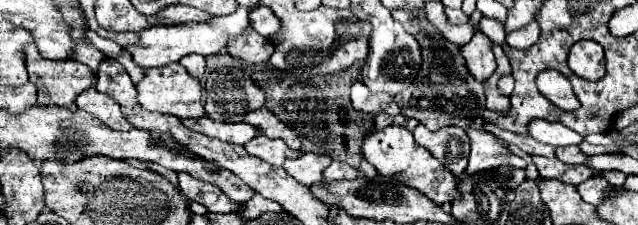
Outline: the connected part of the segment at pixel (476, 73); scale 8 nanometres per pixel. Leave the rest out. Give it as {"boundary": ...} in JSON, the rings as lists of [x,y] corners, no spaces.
{"boundary":[[[478,31],[472,41],[460,49],[470,75],[480,83],[484,83],[496,71],[496,61],[490,45],[490,39],[482,31]]]}

